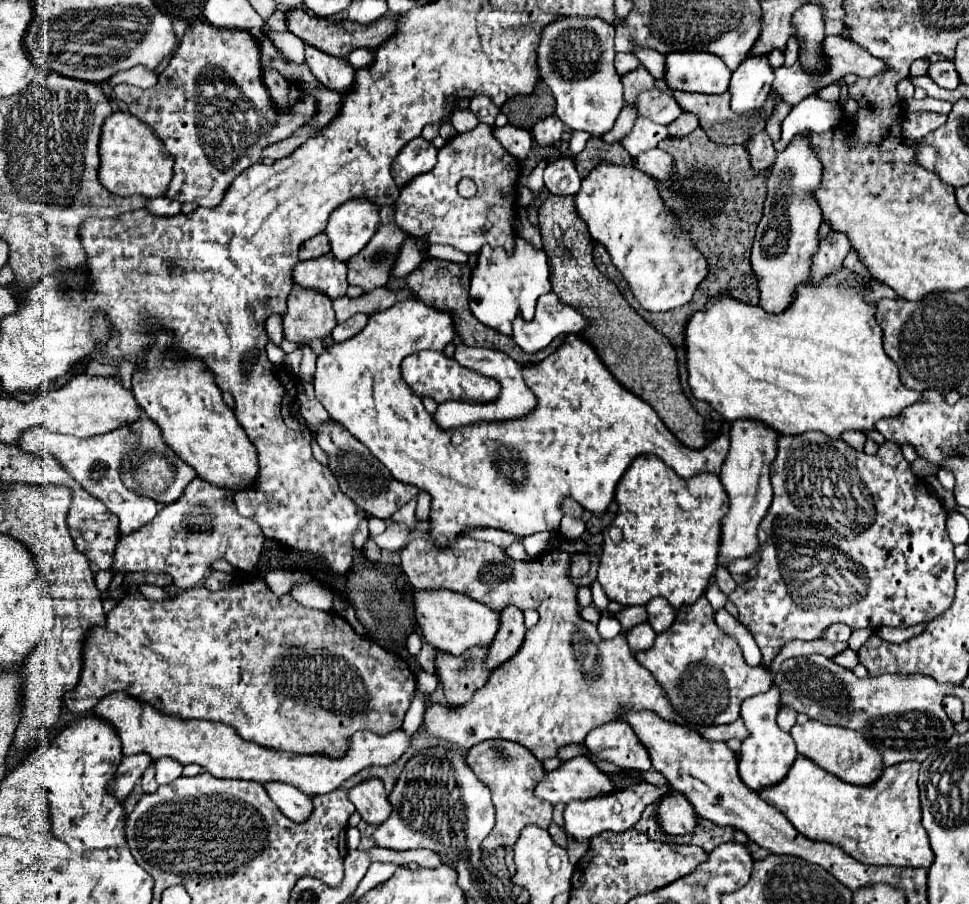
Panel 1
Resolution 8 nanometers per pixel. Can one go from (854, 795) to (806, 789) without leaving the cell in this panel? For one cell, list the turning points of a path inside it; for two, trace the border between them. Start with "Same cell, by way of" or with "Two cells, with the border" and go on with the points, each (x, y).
Same cell, by way of (830, 791)

